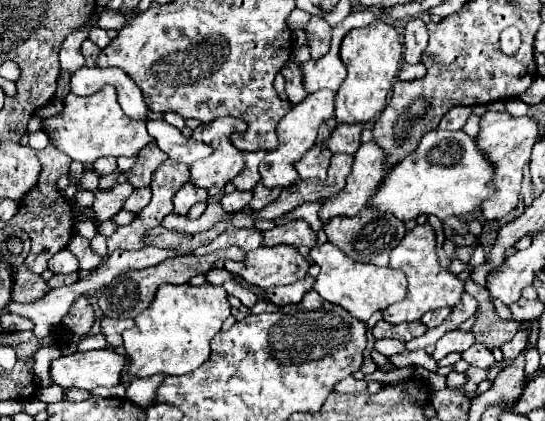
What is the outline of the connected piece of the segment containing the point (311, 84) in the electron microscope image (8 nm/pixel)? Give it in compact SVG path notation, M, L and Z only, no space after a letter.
M333 38L331 48L325 56L319 60L307 60L303 62L301 74L303 74L303 88L307 94L313 94L321 88L339 90L341 82L345 80L345 66L339 60L339 46L343 38Z

